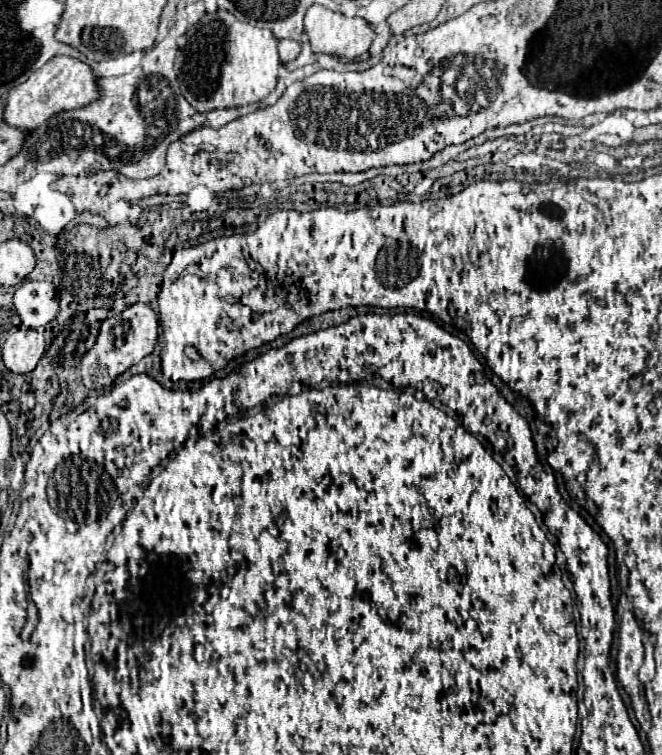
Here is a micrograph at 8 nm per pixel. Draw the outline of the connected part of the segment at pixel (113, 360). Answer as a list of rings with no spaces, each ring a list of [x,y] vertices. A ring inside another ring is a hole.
[[[135,303],[135,305],[127,307],[121,315],[105,319],[93,349],[87,351],[85,357],[81,359],[83,385],[87,389],[95,389],[95,391],[111,389],[117,375],[121,375],[131,365],[139,363],[145,355],[149,355],[153,351],[153,347],[157,343],[157,329],[159,329],[157,315],[145,303]]]

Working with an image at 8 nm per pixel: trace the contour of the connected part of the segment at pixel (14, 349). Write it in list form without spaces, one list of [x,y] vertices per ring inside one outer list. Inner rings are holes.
[[[19,329],[3,343],[5,367],[13,373],[29,373],[45,353],[45,339],[33,329]]]

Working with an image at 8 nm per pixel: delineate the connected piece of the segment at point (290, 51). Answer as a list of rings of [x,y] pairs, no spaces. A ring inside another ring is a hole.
[[[281,39],[279,41],[279,57],[283,63],[293,61],[299,55],[299,51],[301,51],[301,45],[297,41],[293,41],[293,39]]]

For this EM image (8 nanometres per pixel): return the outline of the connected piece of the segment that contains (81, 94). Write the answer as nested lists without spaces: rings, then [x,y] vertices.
[[[57,55],[51,61],[47,61],[41,69],[37,69],[25,83],[9,91],[5,99],[5,121],[21,131],[33,131],[41,127],[51,115],[59,111],[81,109],[97,101],[97,97],[99,97],[99,85],[91,65],[73,57]]]

